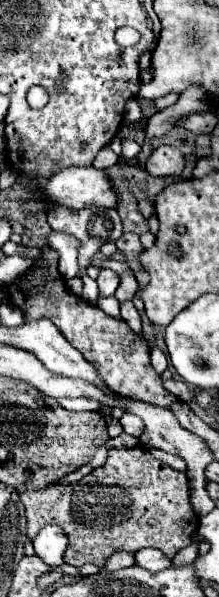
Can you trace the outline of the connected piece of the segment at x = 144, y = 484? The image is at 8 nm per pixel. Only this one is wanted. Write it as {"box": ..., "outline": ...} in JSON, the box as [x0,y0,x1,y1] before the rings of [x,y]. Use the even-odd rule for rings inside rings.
{"box":[19,448,199,566],"outline":[[[111,448],[105,466],[93,470],[91,474],[83,476],[79,482],[73,484],[51,484],[41,490],[27,490],[19,492],[19,498],[25,506],[27,514],[27,538],[33,540],[35,532],[39,532],[47,524],[57,524],[63,528],[65,536],[69,538],[69,546],[65,550],[65,562],[71,566],[95,564],[103,566],[111,554],[119,550],[137,552],[141,548],[159,548],[167,556],[175,556],[181,548],[185,548],[199,522],[189,502],[189,482],[187,476],[181,472],[171,470],[161,460],[155,460],[149,450],[135,448]]]}

